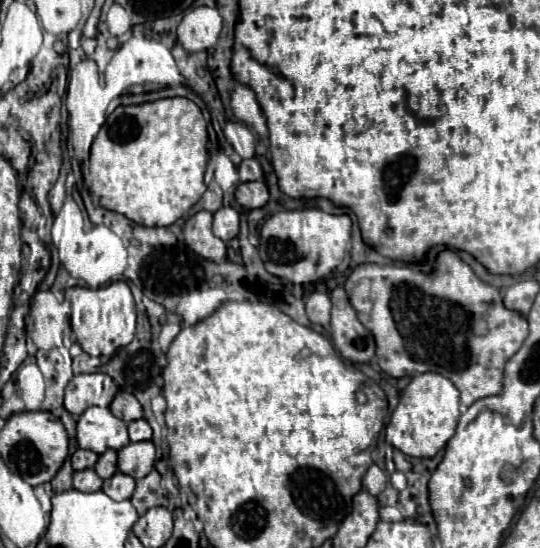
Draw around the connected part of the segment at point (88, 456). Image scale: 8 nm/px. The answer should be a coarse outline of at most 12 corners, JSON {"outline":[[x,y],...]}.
{"outline":[[77,450],[71,456],[73,470],[93,468],[97,454]]}

